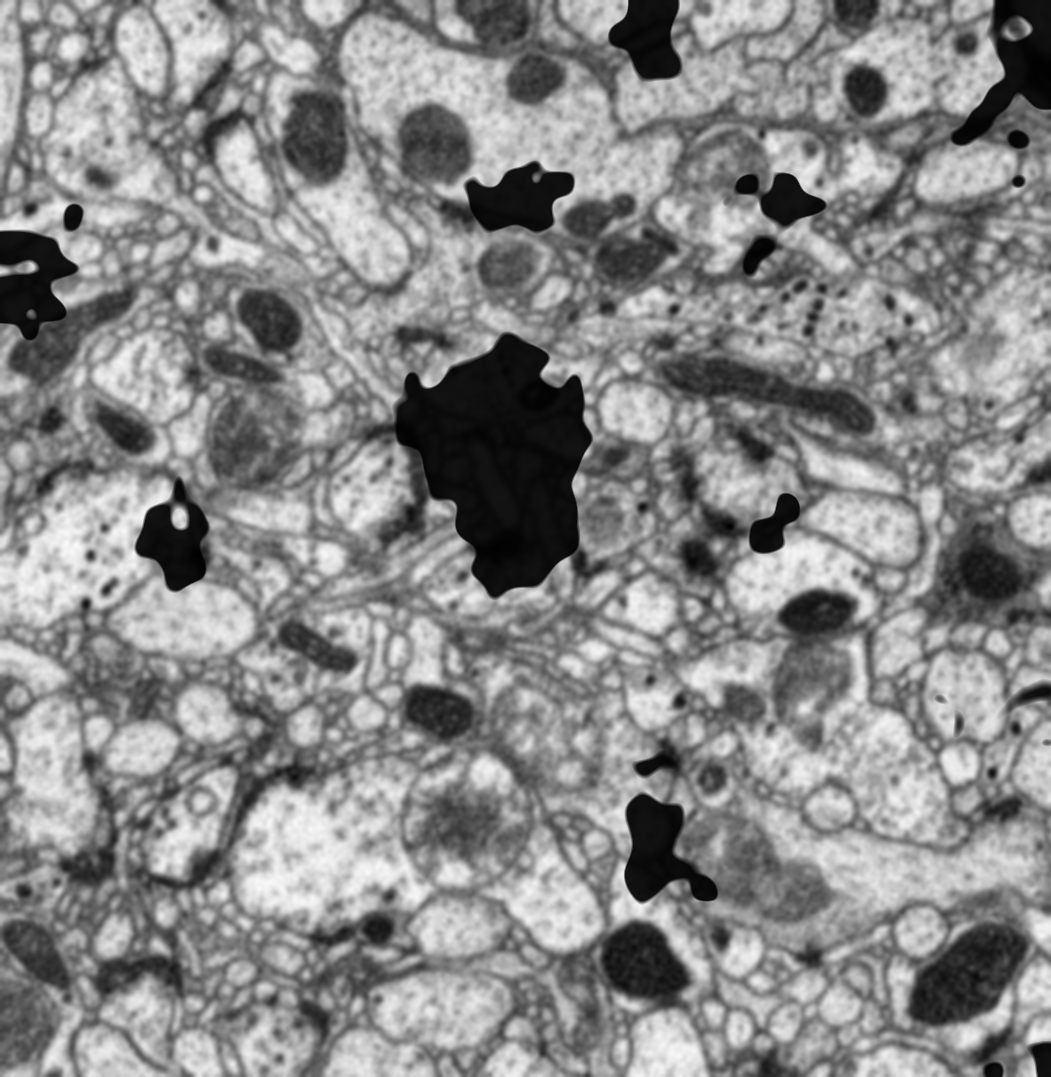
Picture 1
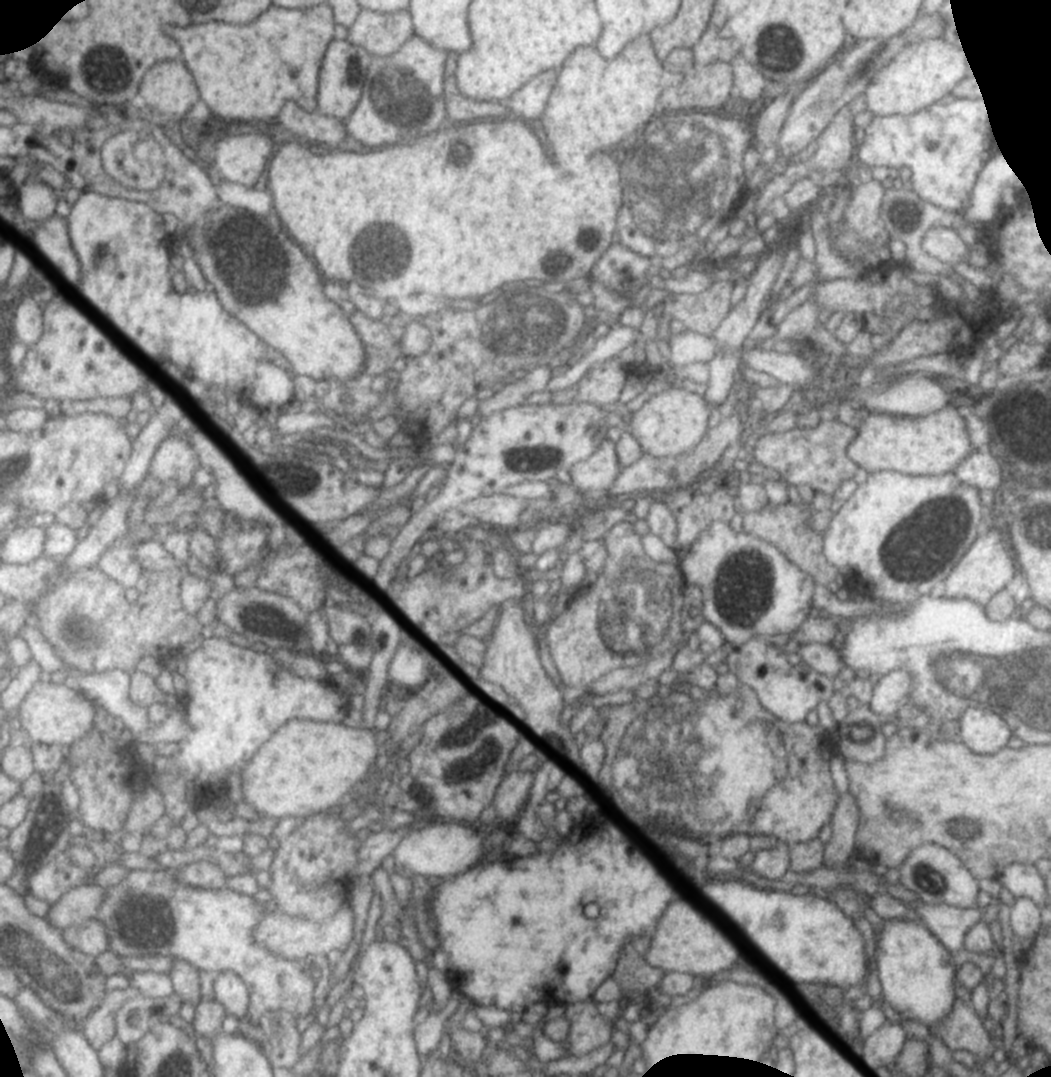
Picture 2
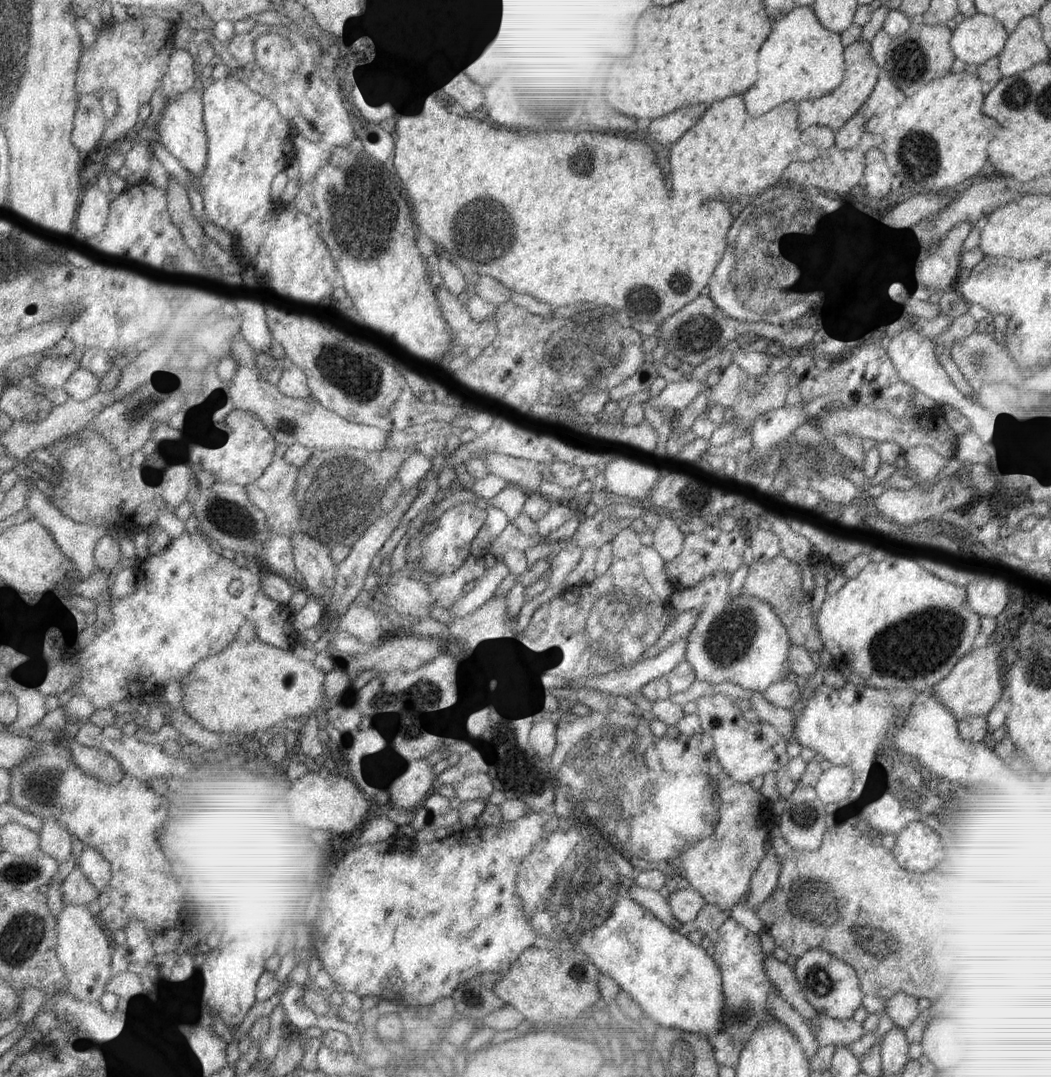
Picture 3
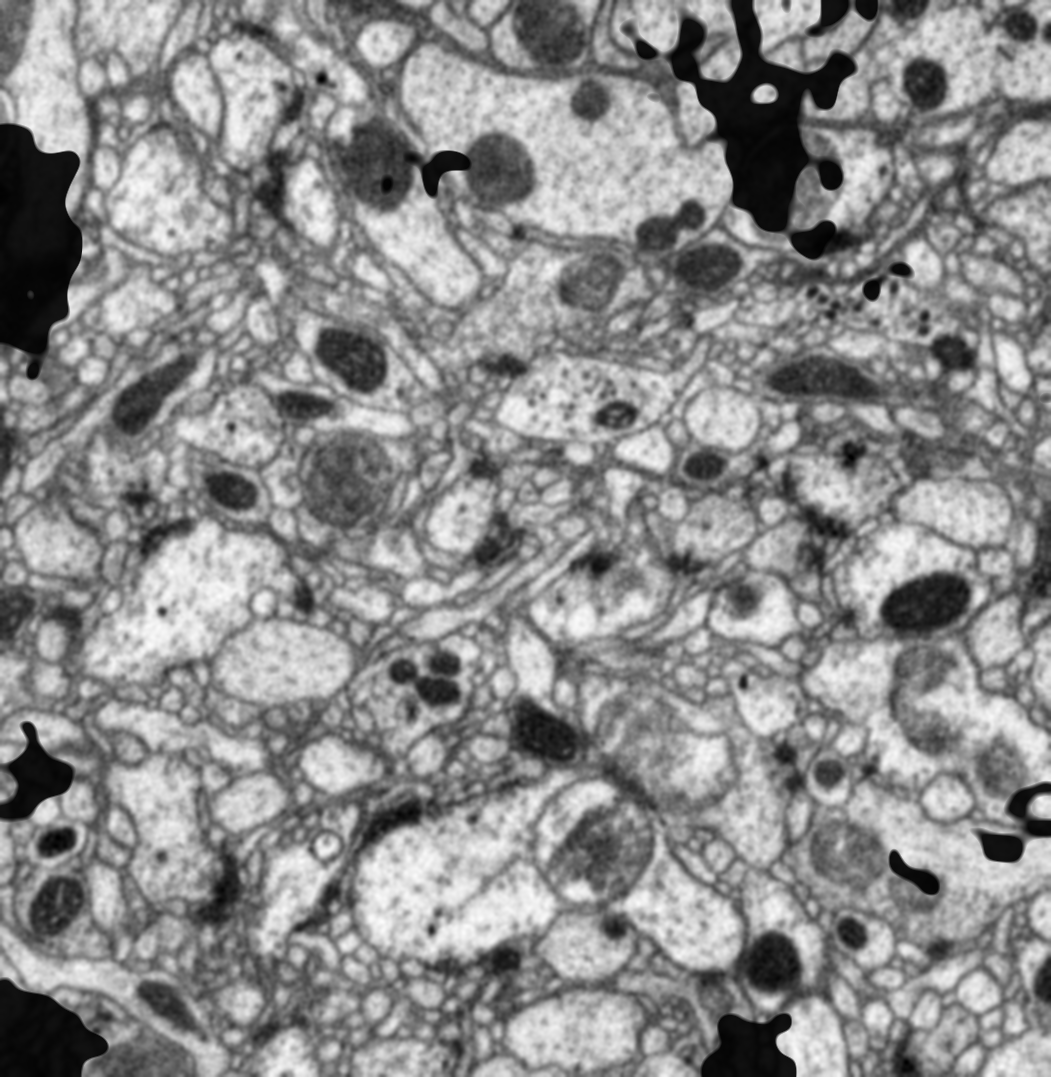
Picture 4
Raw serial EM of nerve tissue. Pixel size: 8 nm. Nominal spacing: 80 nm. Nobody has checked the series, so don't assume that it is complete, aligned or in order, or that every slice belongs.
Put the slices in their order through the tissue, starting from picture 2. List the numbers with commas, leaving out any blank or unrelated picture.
2, 3, 4, 1

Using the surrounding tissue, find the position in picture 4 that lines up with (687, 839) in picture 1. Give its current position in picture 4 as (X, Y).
(811, 843)

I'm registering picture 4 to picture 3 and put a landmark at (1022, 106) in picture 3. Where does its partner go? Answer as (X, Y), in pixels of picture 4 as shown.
(1026, 35)

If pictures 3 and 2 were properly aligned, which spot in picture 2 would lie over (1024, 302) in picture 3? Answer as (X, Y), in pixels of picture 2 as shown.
(924, 149)

